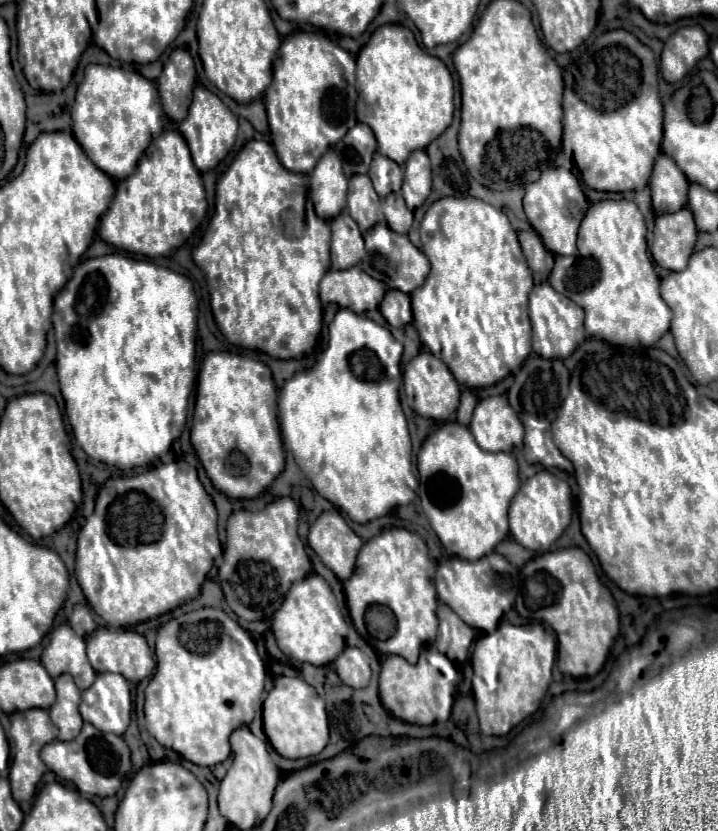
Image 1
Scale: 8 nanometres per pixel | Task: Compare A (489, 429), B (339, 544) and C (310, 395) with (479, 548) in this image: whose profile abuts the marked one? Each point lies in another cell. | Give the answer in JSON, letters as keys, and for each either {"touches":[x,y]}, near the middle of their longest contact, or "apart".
{"A":{"touches":[481,447]},"B":"apart","C":{"touches":[418,480]}}

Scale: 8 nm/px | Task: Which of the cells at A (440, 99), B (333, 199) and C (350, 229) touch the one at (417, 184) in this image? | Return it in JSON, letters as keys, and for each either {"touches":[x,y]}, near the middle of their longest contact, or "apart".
{"A":{"touches":[414,151]},"B":"apart","C":"apart"}

